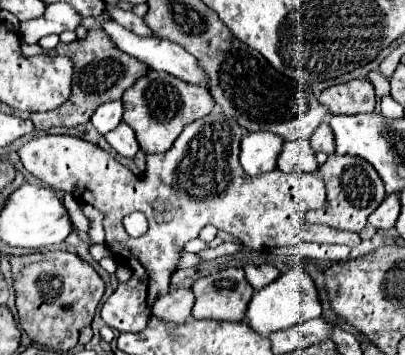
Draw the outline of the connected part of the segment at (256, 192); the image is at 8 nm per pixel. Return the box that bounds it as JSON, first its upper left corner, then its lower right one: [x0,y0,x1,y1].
[17,110,361,332]

